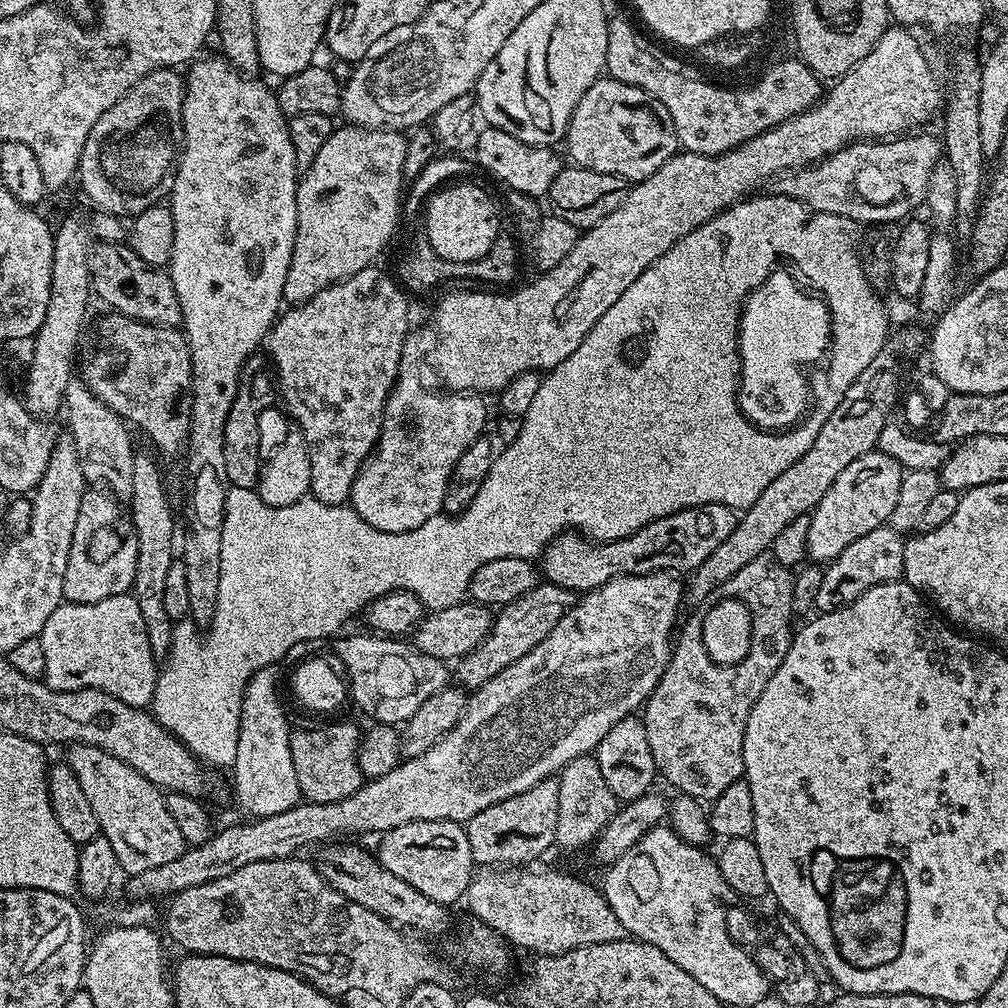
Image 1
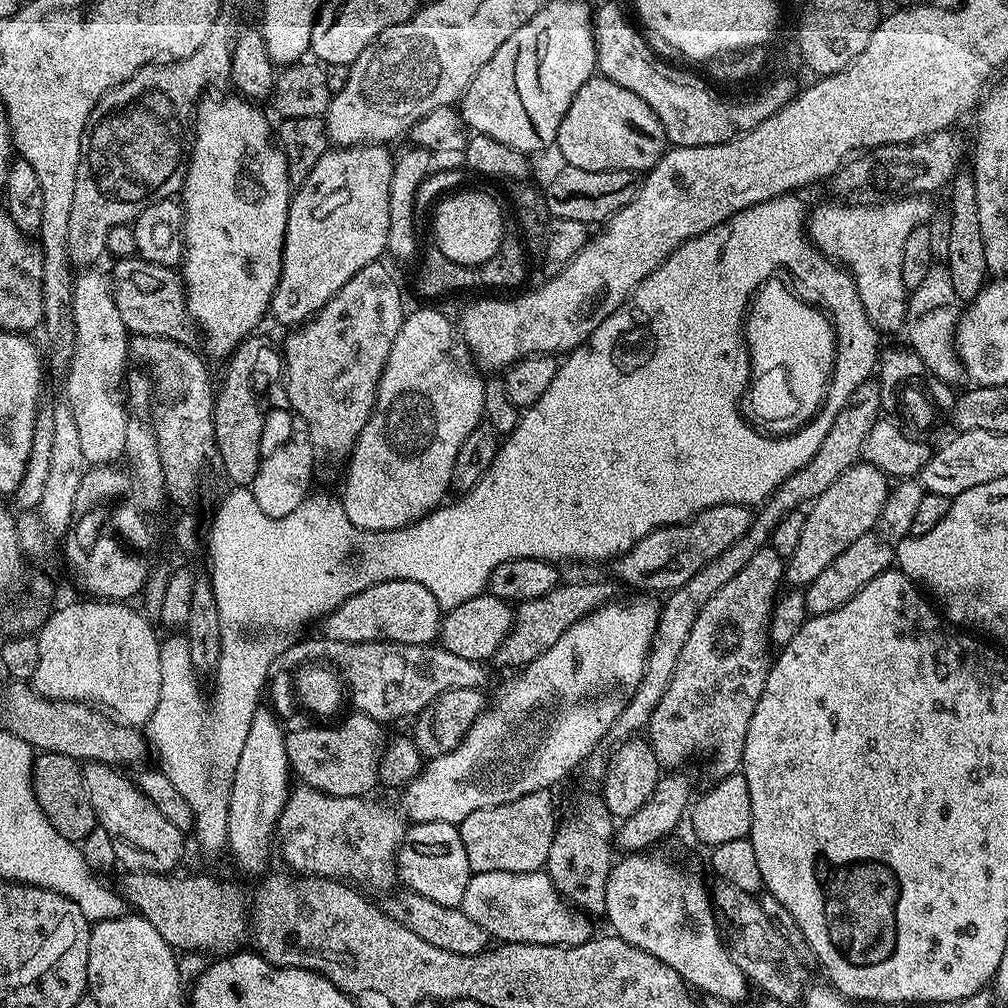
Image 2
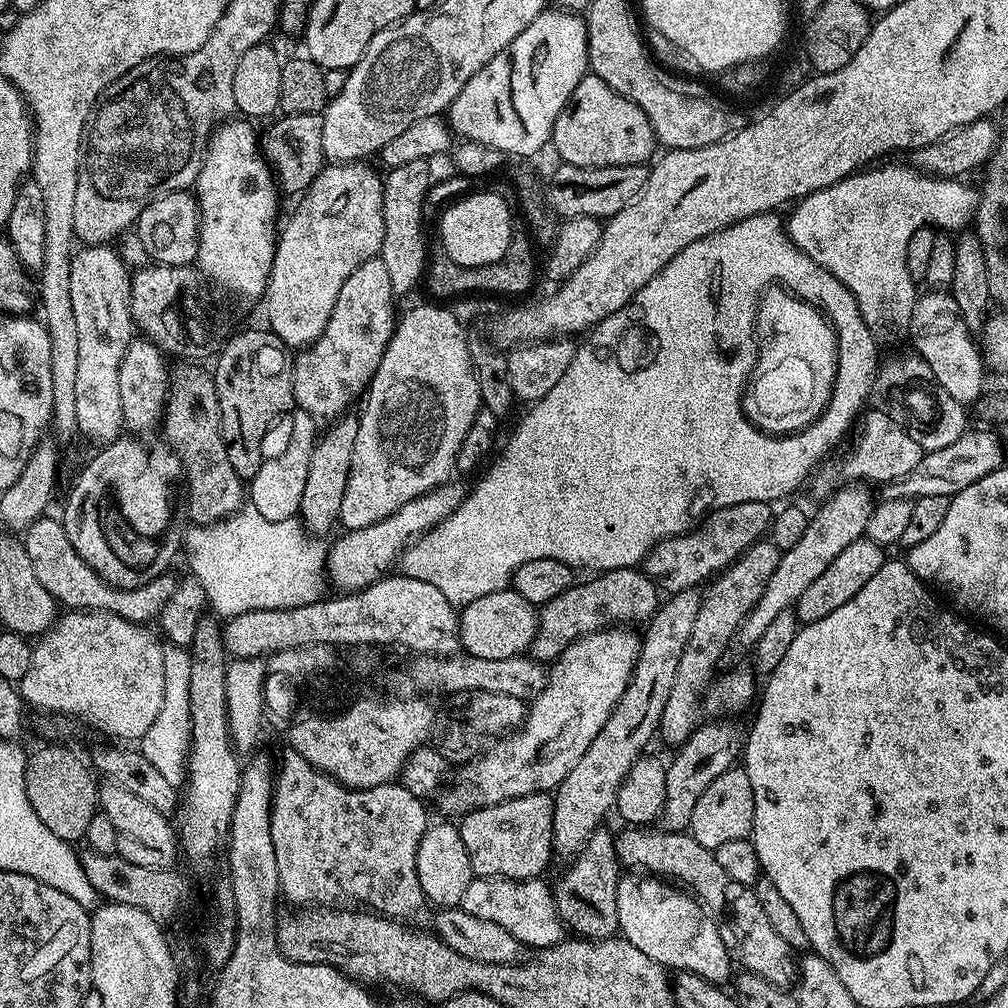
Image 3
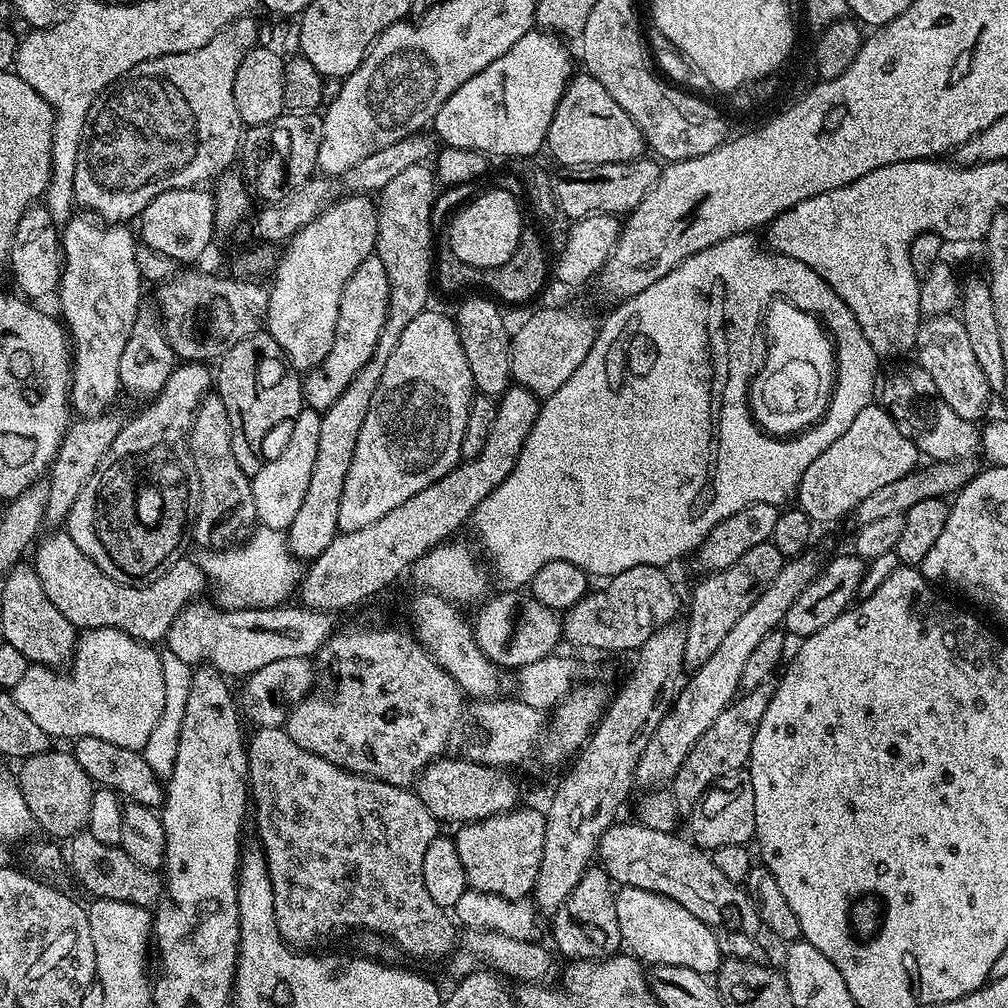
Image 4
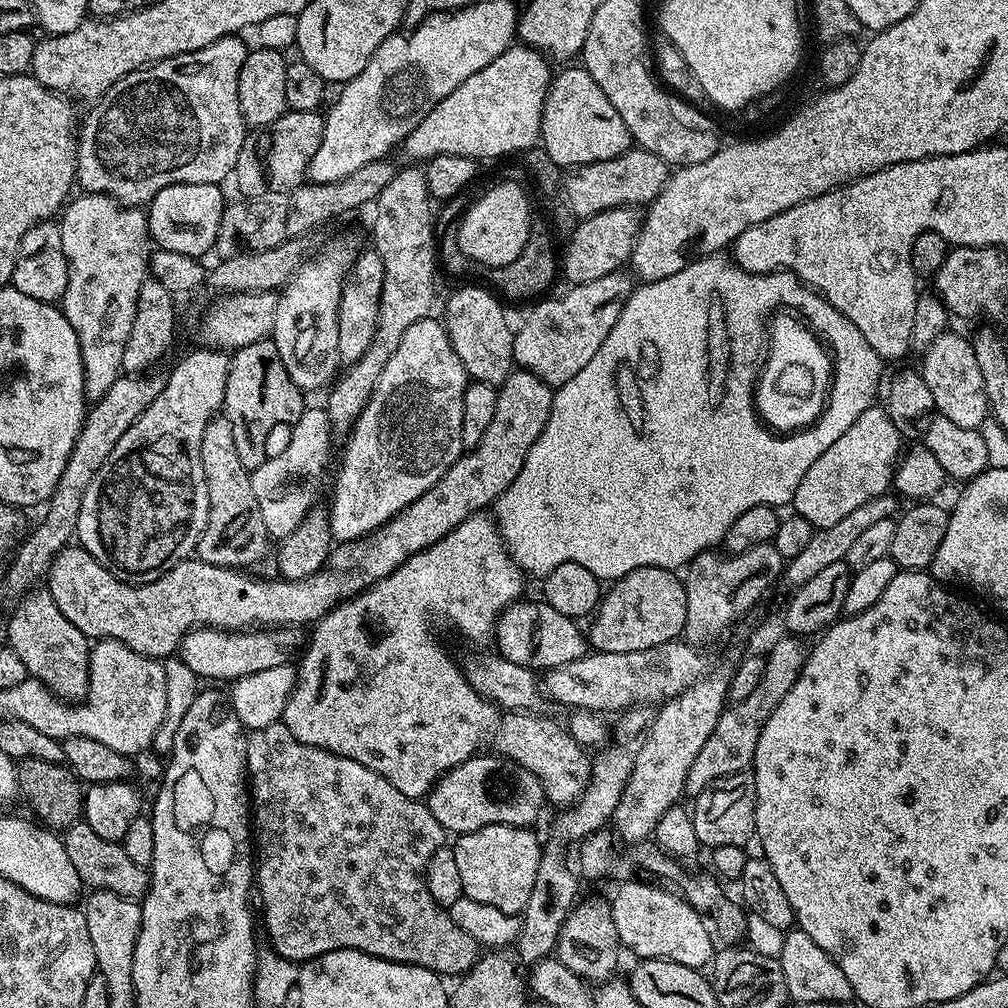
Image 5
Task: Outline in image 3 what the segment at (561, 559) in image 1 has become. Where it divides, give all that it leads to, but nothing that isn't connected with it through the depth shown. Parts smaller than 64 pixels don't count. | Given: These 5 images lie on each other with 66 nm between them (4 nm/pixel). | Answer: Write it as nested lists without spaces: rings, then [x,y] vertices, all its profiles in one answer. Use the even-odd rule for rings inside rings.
[[[738,502],[738,506],[710,512],[685,536],[661,540],[642,562],[642,570],[668,594],[703,585],[703,580],[711,581],[729,568],[750,545],[761,543],[771,529],[773,515],[769,502]]]

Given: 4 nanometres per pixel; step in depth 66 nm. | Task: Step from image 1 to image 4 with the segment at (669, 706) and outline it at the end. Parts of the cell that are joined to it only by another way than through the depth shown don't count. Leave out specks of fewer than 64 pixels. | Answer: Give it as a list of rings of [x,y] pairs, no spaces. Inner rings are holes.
[[[769,542],[754,546],[754,550],[746,550],[746,554],[742,554],[734,566],[726,566],[726,570],[710,572],[700,578],[704,580],[697,582],[692,592],[692,605],[686,615],[688,629],[684,662],[689,669],[700,668],[702,662],[706,662],[706,658],[718,650],[722,638],[730,634],[734,622],[738,622],[738,618],[742,618],[742,614],[746,614],[746,610],[758,602],[758,594],[762,594],[762,590],[766,590],[766,586],[778,578],[778,570],[782,570],[785,562],[784,555]]]

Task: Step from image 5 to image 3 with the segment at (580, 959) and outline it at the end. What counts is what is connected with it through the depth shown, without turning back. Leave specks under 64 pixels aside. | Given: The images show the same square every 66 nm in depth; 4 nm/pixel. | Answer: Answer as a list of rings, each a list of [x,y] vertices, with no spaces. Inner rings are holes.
[[[597,830],[584,848],[571,857],[564,877],[554,884],[556,909],[560,919],[577,937],[585,940],[607,940],[617,935],[620,923],[616,898],[622,879],[622,865],[616,858],[616,842],[613,833]]]

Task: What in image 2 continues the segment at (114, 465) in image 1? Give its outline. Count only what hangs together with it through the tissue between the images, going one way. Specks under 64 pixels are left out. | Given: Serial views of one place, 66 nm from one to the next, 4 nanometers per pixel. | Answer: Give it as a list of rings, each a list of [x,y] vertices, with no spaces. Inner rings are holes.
[[[84,270],[75,277],[72,288],[72,324],[76,327],[76,342],[72,348],[72,362],[67,365],[68,392],[66,398],[74,410],[74,422],[78,425],[78,435],[85,461],[92,466],[112,466],[121,459],[126,450],[126,430],[130,413],[120,401],[120,375],[124,372],[124,362],[130,358],[130,333],[122,322],[116,299],[112,293],[112,281],[107,275],[96,270]]]

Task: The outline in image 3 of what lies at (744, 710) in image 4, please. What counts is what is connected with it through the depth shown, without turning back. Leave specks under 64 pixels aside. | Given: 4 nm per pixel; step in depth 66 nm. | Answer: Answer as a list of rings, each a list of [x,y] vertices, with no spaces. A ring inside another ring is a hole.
[[[716,718],[711,722],[701,723],[692,731],[689,740],[679,745],[676,761],[666,768],[666,802],[660,812],[659,827],[665,832],[683,832],[690,829],[690,818],[694,814],[694,806],[698,798],[706,794],[706,786],[718,778],[718,774],[726,774],[741,759],[746,739],[745,729],[736,724],[723,724],[723,719]]]

